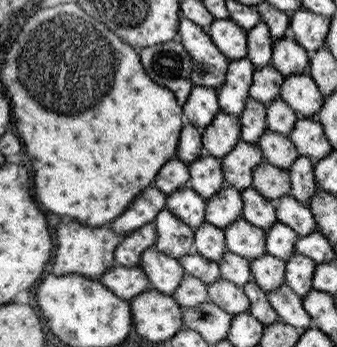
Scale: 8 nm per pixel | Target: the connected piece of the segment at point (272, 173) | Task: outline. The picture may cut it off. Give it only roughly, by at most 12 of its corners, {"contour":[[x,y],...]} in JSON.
{"contour":[[262,162],[251,188],[275,203],[289,195],[288,170]]}

